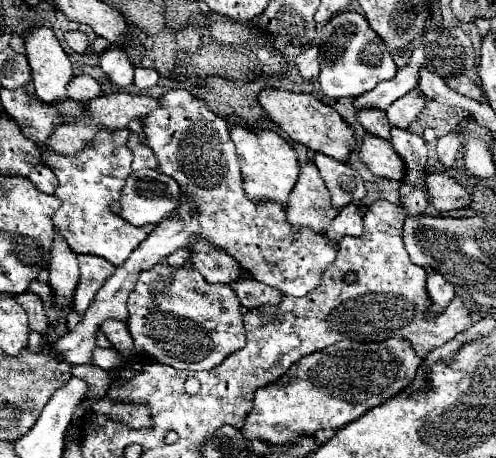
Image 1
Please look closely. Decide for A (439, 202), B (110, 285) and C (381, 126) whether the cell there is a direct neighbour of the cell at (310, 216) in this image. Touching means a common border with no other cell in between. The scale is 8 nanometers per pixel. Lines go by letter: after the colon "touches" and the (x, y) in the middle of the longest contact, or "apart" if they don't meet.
A: apart
B: touches (301, 227)
C: apart

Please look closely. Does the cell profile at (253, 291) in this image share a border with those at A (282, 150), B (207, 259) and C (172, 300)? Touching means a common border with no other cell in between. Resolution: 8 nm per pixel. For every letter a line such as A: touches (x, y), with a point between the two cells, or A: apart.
A: apart
B: touches (239, 279)
C: touches (237, 296)

